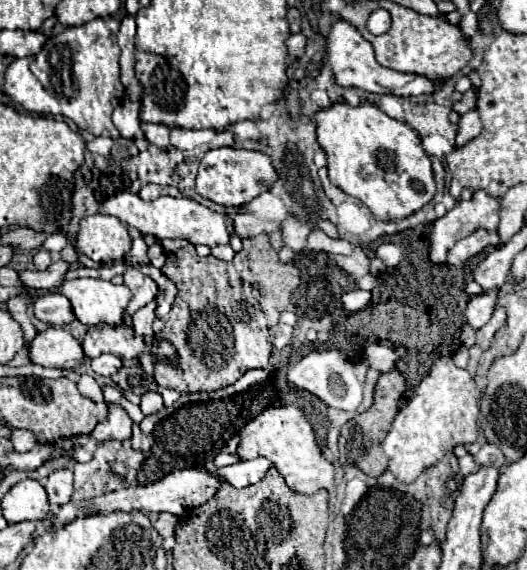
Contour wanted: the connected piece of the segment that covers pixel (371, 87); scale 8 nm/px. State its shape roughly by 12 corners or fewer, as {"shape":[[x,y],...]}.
{"shape":[[341,18],[327,54],[335,80],[403,98],[441,88],[375,60],[373,46]]}

